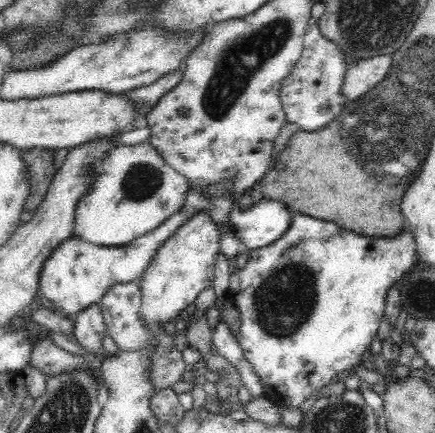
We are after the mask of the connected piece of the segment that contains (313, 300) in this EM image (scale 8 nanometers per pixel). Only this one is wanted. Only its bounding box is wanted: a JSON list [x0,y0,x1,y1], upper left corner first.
[228,213,418,409]

